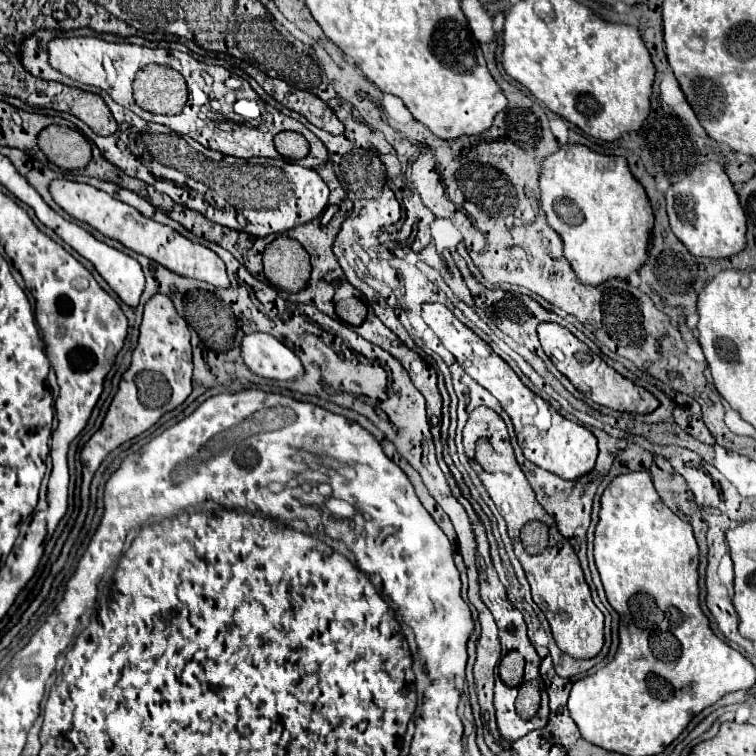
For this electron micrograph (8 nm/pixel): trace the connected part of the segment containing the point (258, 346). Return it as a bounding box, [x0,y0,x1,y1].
[242,334,304,380]

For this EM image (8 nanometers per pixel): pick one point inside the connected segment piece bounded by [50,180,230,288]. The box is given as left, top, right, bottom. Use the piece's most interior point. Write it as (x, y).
(109, 216)

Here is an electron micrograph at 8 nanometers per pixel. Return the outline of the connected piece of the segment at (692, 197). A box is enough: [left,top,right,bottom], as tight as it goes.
[666,162,746,258]

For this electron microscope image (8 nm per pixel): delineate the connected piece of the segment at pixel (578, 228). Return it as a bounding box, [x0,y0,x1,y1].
[540,144,654,284]

